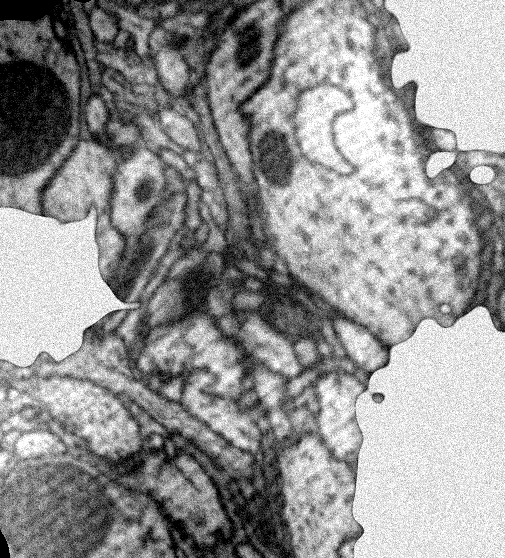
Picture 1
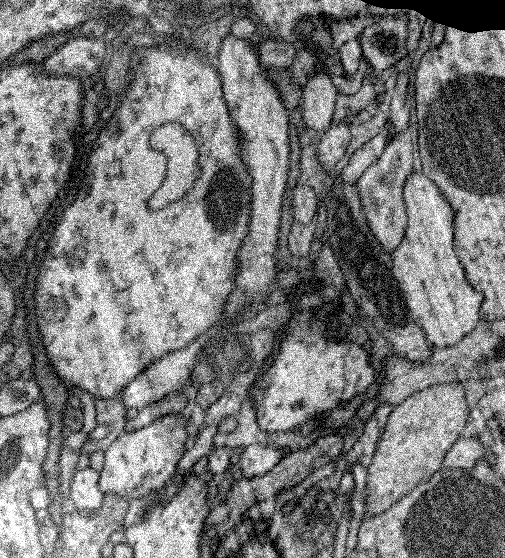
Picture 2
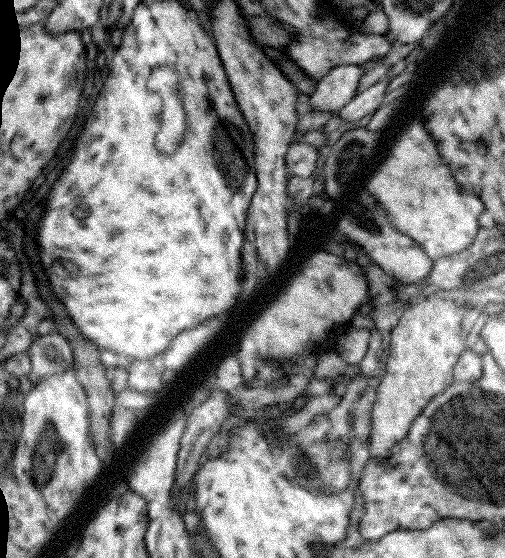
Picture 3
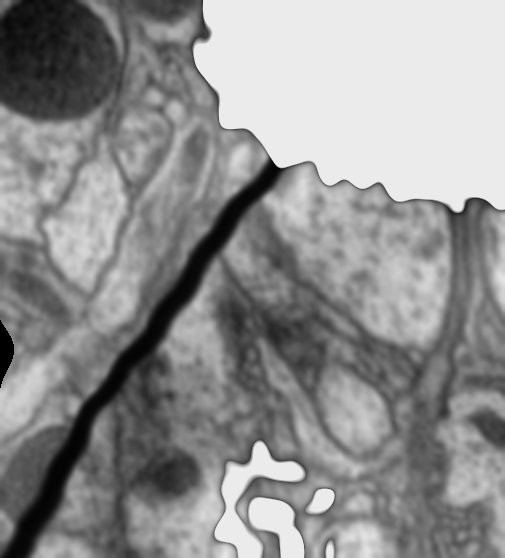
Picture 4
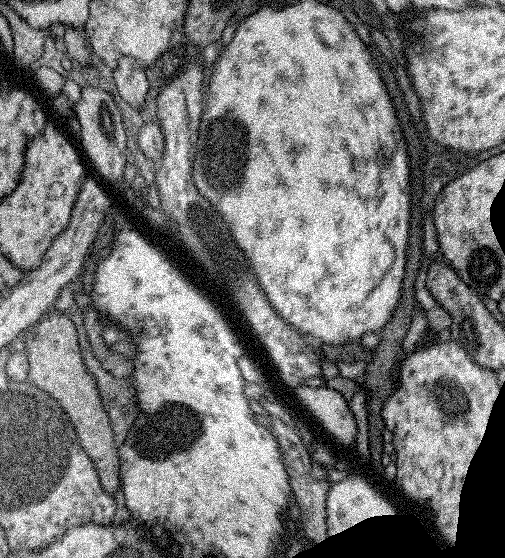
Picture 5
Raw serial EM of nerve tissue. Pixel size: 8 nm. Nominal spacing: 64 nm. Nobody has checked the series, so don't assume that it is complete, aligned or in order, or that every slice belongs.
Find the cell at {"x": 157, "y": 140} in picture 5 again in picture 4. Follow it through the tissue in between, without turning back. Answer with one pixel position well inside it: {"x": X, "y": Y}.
{"x": 241, "y": 159}

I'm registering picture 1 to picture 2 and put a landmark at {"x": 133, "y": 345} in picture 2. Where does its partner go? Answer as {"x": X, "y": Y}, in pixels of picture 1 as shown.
{"x": 385, "y": 307}

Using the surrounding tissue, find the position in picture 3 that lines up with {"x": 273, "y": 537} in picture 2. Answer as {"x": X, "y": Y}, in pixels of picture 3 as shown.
{"x": 263, "y": 453}

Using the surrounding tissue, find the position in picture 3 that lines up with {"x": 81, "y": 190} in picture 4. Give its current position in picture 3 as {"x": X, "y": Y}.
{"x": 433, "y": 165}

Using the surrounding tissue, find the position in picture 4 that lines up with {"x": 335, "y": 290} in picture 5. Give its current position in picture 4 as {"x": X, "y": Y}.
{"x": 379, "y": 294}

